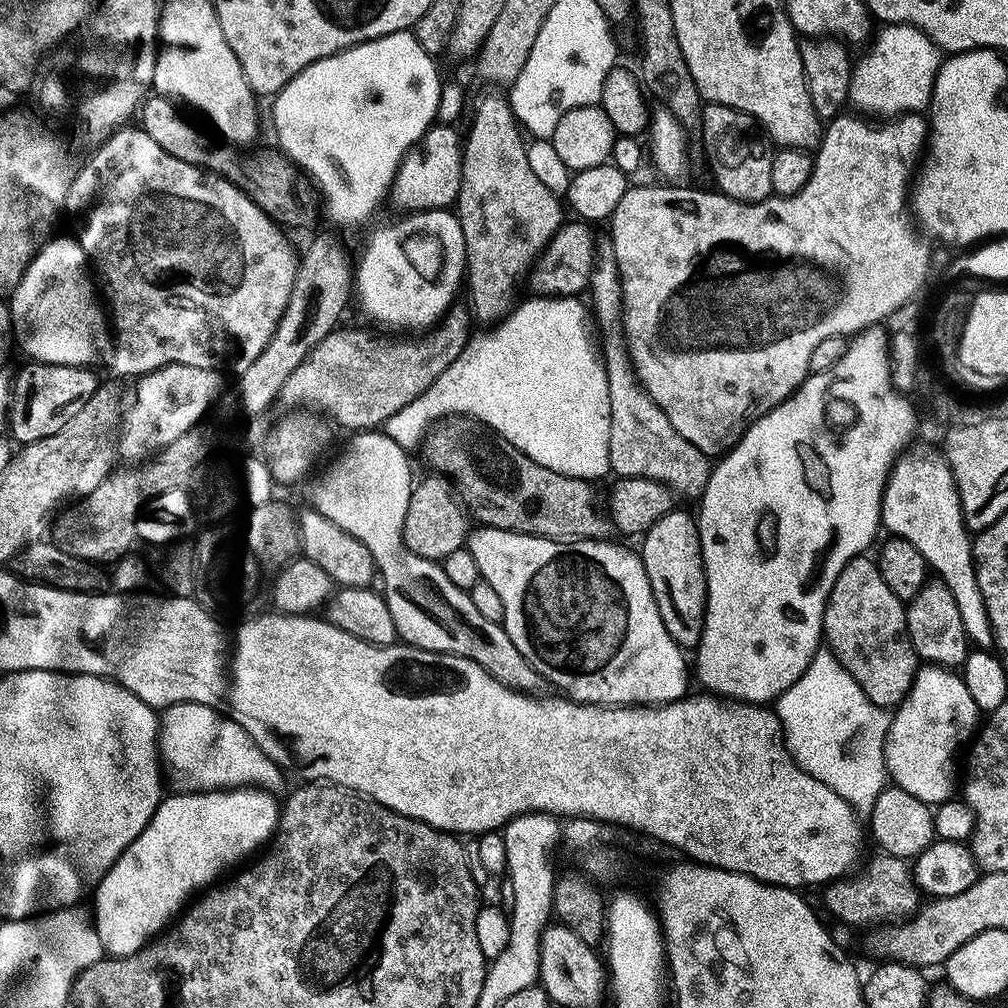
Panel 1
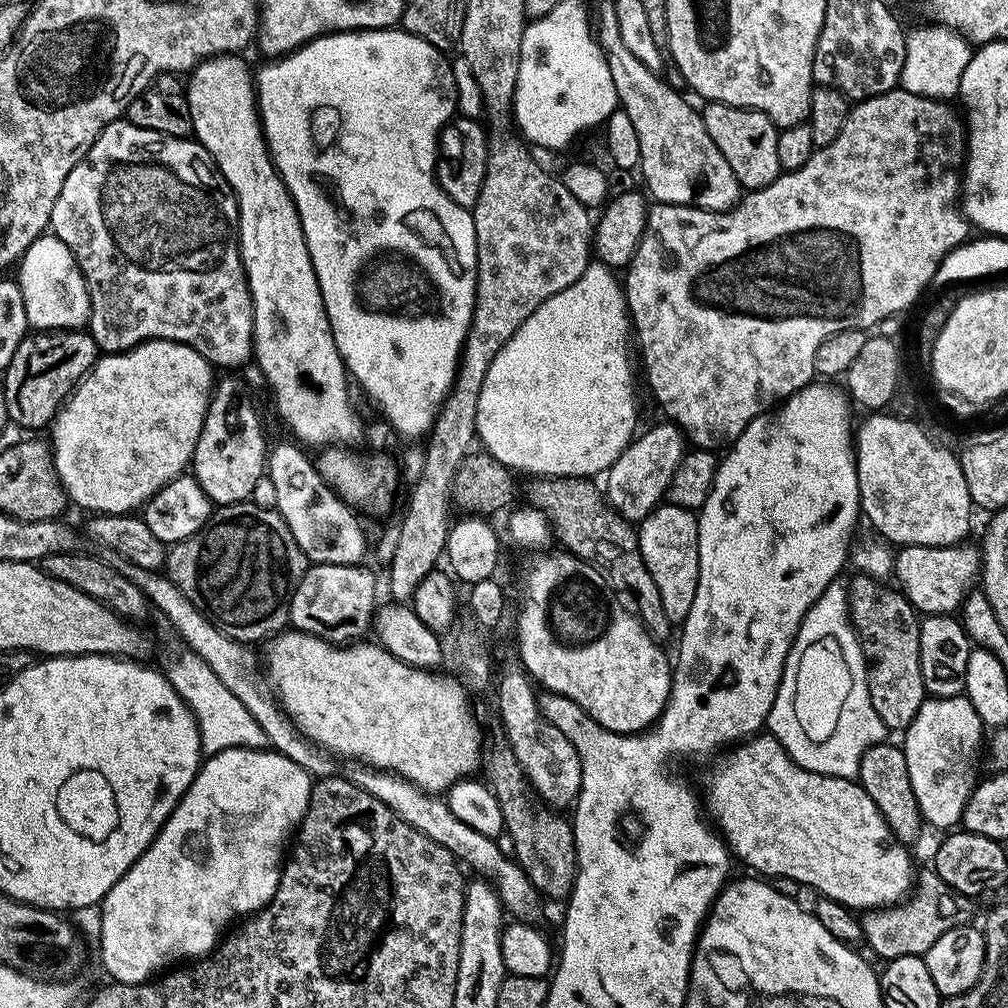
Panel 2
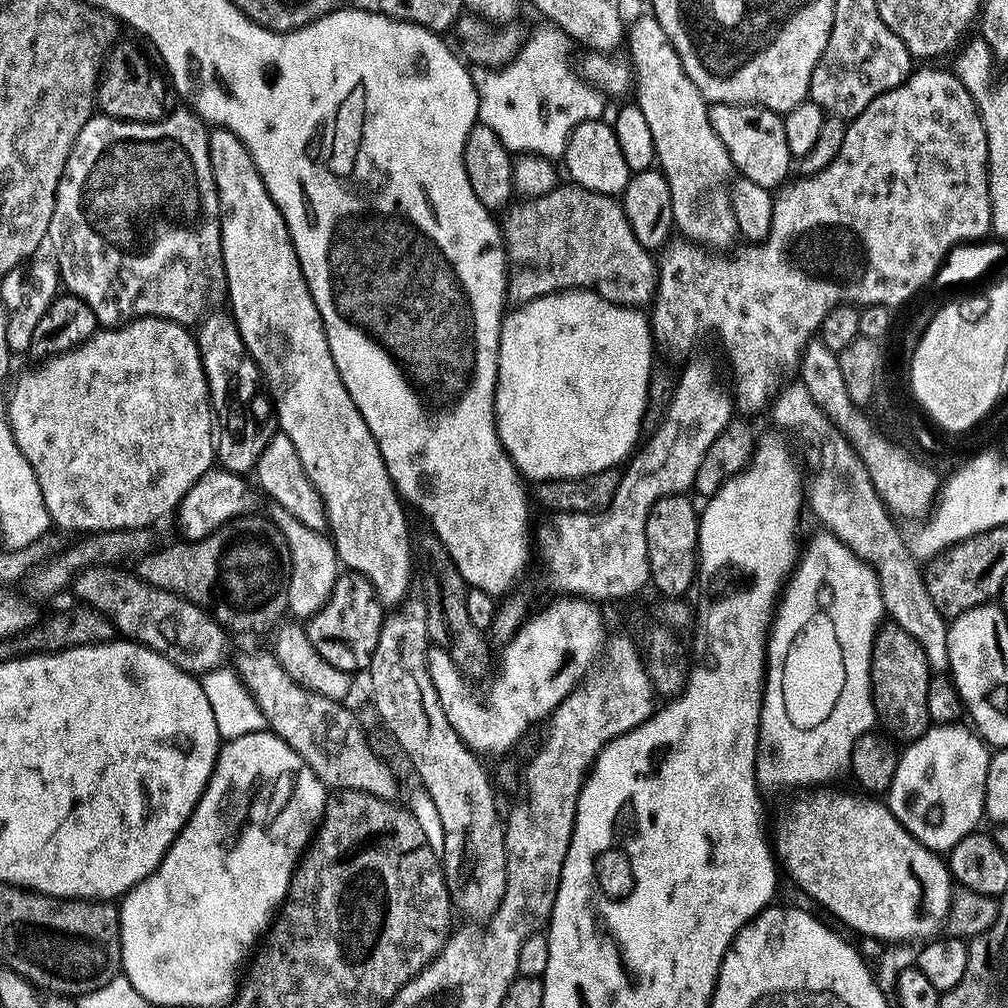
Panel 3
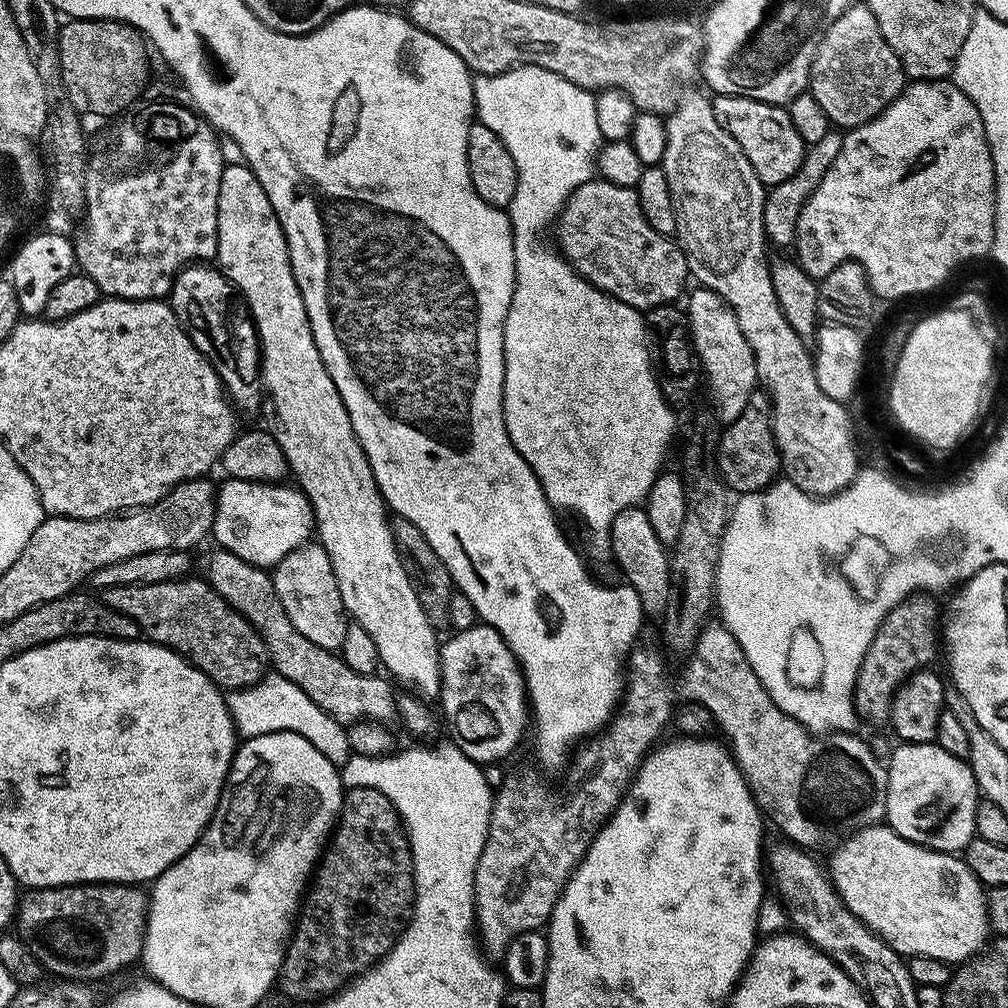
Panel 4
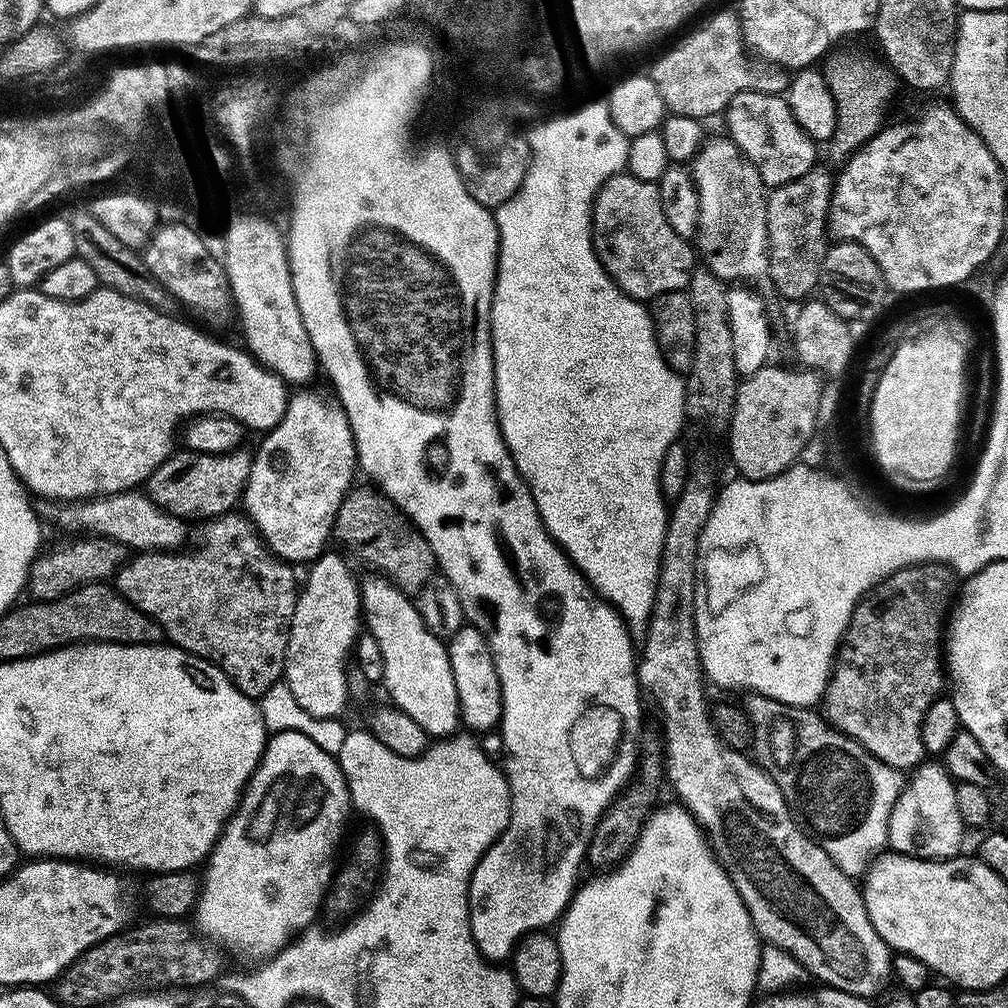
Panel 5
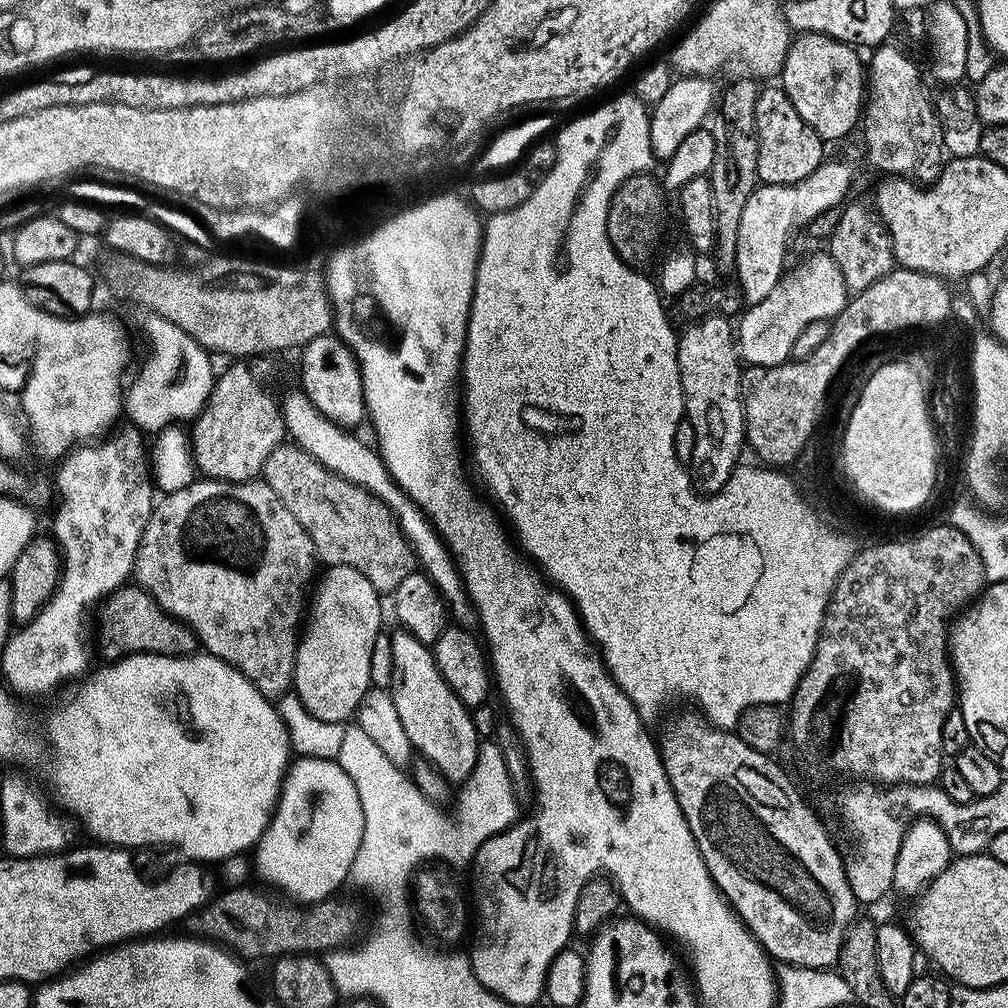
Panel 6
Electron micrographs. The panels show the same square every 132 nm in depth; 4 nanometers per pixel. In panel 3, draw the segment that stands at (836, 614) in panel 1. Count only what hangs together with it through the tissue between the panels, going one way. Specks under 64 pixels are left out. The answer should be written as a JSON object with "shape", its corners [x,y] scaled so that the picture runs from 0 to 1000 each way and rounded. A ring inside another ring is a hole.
{"shape":[[[878,618],[865,638],[865,699],[872,721],[877,721],[876,725],[886,735],[904,736],[922,723],[919,688],[925,672],[915,641],[911,641],[895,621]]]}

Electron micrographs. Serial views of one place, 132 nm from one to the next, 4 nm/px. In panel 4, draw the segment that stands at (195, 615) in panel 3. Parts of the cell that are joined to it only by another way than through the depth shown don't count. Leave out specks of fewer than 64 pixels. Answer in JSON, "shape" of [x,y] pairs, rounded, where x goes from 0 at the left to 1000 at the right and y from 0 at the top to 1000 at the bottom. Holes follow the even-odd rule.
{"shape":[[[187,574],[113,581],[102,584],[101,594],[106,603],[133,613],[140,628],[151,638],[186,651],[193,663],[213,677],[215,683],[233,685],[255,679],[264,670],[268,658],[265,643],[253,621],[215,591],[205,575]]]}

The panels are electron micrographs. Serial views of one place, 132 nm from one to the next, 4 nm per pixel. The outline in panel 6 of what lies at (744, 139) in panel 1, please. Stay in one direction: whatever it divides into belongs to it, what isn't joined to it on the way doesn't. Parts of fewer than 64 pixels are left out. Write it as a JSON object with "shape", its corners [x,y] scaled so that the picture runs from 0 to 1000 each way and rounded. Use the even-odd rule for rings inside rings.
{"shape":[[[758,85],[751,93],[748,107],[752,141],[751,177],[754,183],[791,183],[800,178],[819,158],[819,141],[788,109],[788,101],[779,93],[777,86]]]}

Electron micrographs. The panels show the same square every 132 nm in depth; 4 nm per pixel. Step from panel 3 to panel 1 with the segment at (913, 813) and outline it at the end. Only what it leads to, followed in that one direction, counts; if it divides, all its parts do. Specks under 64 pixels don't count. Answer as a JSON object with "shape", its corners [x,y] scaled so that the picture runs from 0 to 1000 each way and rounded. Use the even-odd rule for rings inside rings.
{"shape":[[[918,660],[906,672],[905,683],[884,711],[882,731],[878,737],[877,754],[884,775],[920,798],[934,798],[944,789],[944,760],[952,740],[967,727],[972,703],[962,690],[955,672],[932,660]]]}

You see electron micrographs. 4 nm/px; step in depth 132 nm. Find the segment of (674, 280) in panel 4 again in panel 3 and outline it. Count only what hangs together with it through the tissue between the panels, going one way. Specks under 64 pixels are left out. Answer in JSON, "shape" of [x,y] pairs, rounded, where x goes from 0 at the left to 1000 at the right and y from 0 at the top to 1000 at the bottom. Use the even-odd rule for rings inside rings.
{"shape":[[[560,181],[550,192],[509,201],[499,214],[500,250],[506,263],[503,297],[509,303],[525,302],[547,290],[562,290],[569,286],[592,290],[597,296],[622,306],[638,307],[646,303],[647,295],[651,293],[653,258],[637,244],[637,240],[633,240],[619,211],[618,201],[610,193],[590,191],[568,181]]]}

